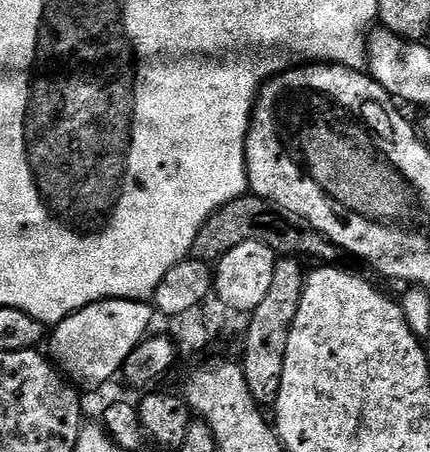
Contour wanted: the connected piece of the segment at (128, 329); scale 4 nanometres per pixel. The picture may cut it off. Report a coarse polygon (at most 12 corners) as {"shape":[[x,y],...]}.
{"shape":[[145,300],[97,301],[52,334],[72,381],[120,373],[150,333]]}

